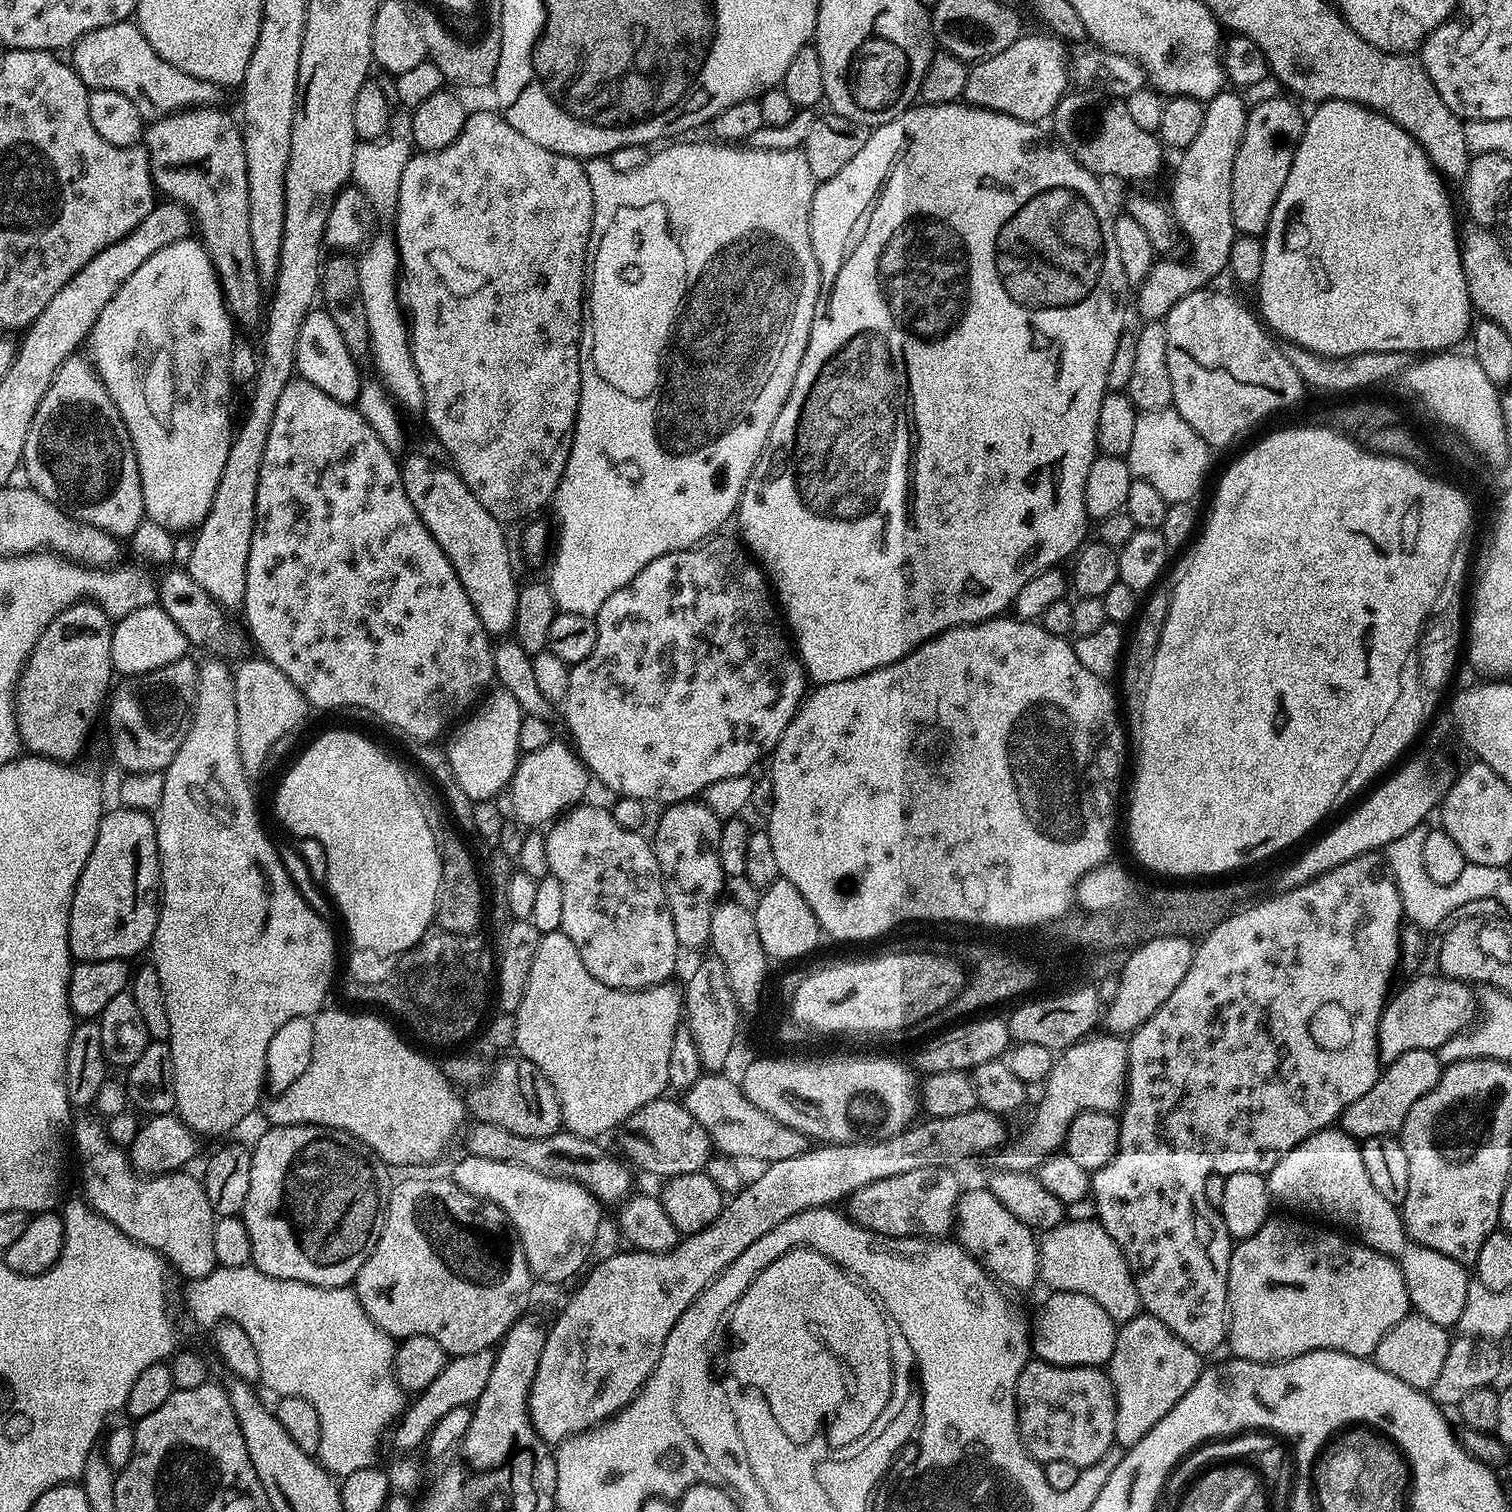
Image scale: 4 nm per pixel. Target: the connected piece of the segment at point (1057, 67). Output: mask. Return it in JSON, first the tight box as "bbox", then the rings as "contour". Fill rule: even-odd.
{"bbox":[963,34,1070,122],"contour":[[[1022,34],[1006,50],[998,50],[998,54],[988,56],[985,60],[977,60],[968,69],[966,90],[963,99],[974,108],[985,108],[1002,114],[1010,114],[1019,120],[1044,122],[1051,117],[1058,102],[1070,88],[1070,56],[1064,53],[1065,45],[1051,34],[1044,36],[1028,36]]]}

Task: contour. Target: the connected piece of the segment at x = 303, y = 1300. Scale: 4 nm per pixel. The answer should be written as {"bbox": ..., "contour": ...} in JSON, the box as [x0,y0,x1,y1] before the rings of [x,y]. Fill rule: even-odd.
{"bbox":[191,1264,406,1478],"contour":[[[252,1264],[221,1268],[217,1266],[206,1278],[191,1281],[192,1316],[200,1324],[215,1325],[218,1318],[233,1320],[250,1334],[254,1350],[258,1350],[262,1384],[277,1397],[306,1398],[322,1422],[322,1442],[318,1459],[327,1472],[337,1478],[354,1474],[377,1463],[376,1451],[386,1430],[395,1425],[406,1407],[406,1394],[396,1385],[392,1367],[397,1341],[383,1332],[362,1310],[351,1287],[319,1288],[293,1280],[279,1280],[258,1271]]]}

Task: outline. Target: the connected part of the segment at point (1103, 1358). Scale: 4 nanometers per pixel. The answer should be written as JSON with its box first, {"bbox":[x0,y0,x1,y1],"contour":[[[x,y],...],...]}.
{"bbox":[1030,1291,1118,1366],"contour":[[[1049,1291],[1044,1305],[1036,1312],[1036,1325],[1030,1328],[1030,1352],[1035,1359],[1044,1360],[1054,1366],[1107,1365],[1114,1354],[1114,1342],[1118,1325],[1116,1321],[1086,1294]]]}

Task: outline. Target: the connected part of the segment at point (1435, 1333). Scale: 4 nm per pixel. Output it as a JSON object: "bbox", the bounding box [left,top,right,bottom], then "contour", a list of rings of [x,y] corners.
{"bbox":[1371,1314,1450,1390],"contour":[[[1409,1314],[1398,1322],[1378,1342],[1371,1359],[1386,1374],[1394,1374],[1406,1386],[1414,1386],[1421,1390],[1430,1390],[1434,1382],[1438,1382],[1438,1374],[1446,1363],[1446,1354],[1450,1343],[1449,1329],[1438,1326],[1438,1322],[1430,1322],[1430,1318],[1419,1314]]]}

